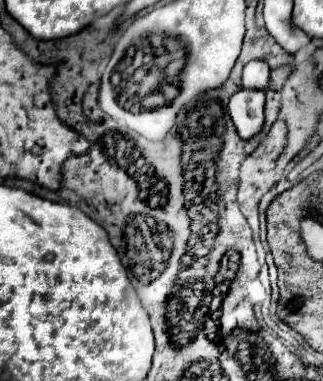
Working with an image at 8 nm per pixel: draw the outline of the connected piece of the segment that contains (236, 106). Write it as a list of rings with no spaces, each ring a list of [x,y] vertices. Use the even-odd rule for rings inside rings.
[[[240,87],[230,97],[228,109],[240,137],[250,139],[264,123],[264,91],[244,91],[244,87]]]

